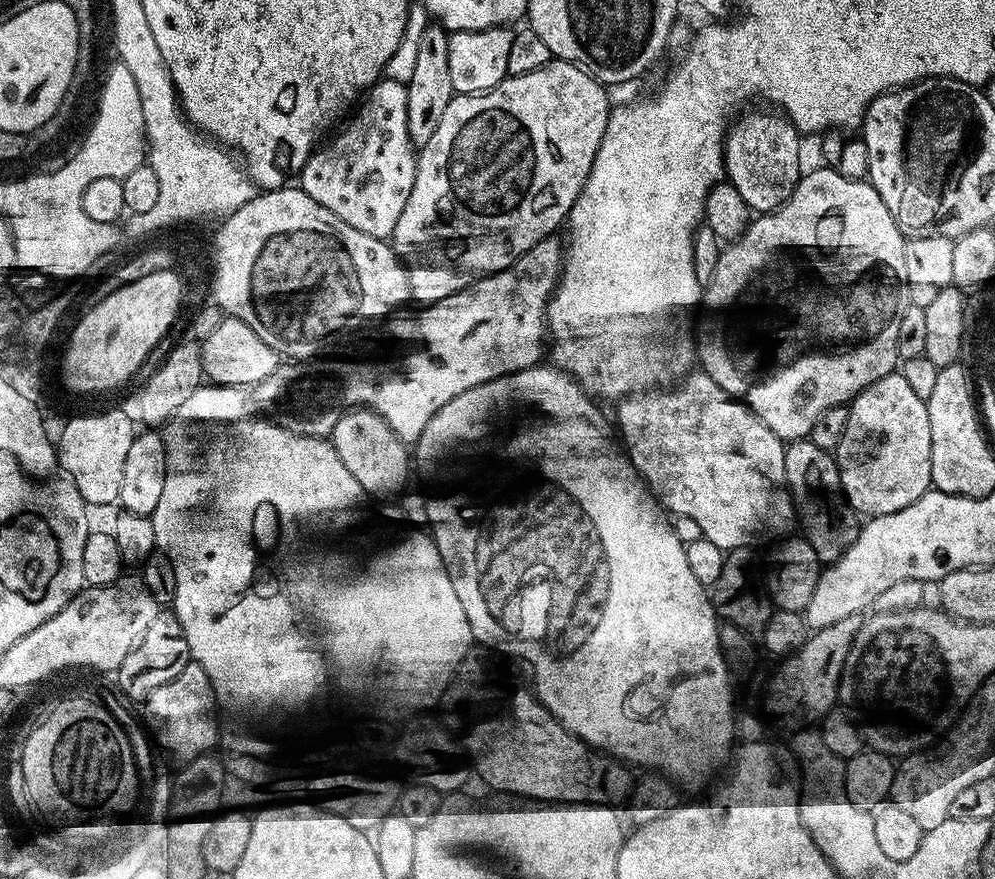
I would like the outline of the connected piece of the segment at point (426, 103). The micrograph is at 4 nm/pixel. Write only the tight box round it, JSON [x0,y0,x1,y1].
[406,22,453,146]

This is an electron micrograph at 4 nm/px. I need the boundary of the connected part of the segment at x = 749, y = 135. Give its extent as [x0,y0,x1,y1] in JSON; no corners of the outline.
[724,110,802,214]

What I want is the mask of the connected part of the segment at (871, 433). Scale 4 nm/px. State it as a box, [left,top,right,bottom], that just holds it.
[834,370,932,518]

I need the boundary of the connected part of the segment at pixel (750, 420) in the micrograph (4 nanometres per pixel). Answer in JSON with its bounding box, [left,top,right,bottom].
[616,370,793,550]

